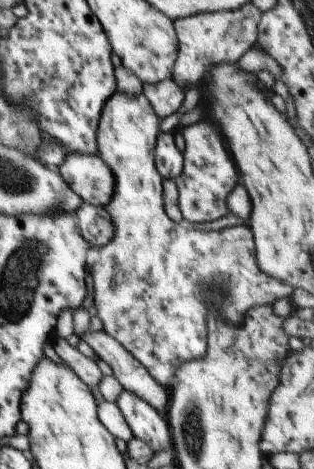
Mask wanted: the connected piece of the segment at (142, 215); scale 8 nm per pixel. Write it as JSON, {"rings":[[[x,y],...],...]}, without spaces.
{"rings":[[[115,90],[115,93],[104,102],[98,120],[95,140],[96,154],[100,156],[109,167],[115,183],[112,197],[105,205],[106,211],[113,223],[113,238],[107,244],[98,247],[100,248],[98,249],[98,260],[88,269],[88,273],[92,278],[92,289],[94,293],[93,306],[96,308],[96,315],[102,322],[102,330],[120,343],[126,351],[129,351],[132,357],[137,359],[142,367],[146,368],[146,371],[152,376],[152,379],[167,391],[167,388],[172,382],[173,373],[180,364],[190,361],[191,359],[198,359],[204,355],[204,349],[206,349],[207,344],[207,325],[206,321],[204,321],[204,319],[206,319],[204,315],[208,315],[210,311],[216,310],[217,314],[220,314],[222,319],[228,320],[233,324],[238,324],[243,319],[243,315],[246,314],[251,307],[262,304],[272,305],[279,297],[289,298],[293,287],[280,280],[271,278],[269,275],[260,271],[255,260],[255,247],[252,245],[252,233],[250,233],[250,228],[247,225],[242,224],[240,226],[225,227],[218,231],[197,231],[186,229],[181,223],[177,224],[171,219],[168,219],[163,208],[163,199],[161,196],[162,177],[156,171],[154,163],[154,146],[157,135],[160,133],[158,130],[158,123],[160,123],[160,119],[154,113],[152,107],[149,106],[148,100],[143,92],[136,95],[126,95]]]}

